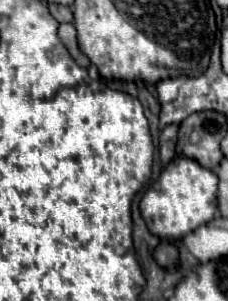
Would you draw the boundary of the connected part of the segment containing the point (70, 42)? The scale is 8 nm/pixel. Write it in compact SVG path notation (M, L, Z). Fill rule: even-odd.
M61 23L61 25L59 25L59 39L63 41L63 45L67 47L69 55L75 59L77 65L81 65L81 67L89 67L91 61L79 51L79 47L77 47L77 39L75 39L75 27L73 27L71 23Z

